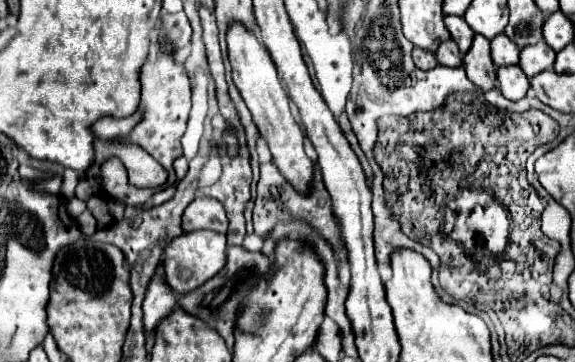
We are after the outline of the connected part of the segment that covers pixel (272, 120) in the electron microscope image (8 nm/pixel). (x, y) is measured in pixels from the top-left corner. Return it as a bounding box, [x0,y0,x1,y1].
[228,25,314,191]

